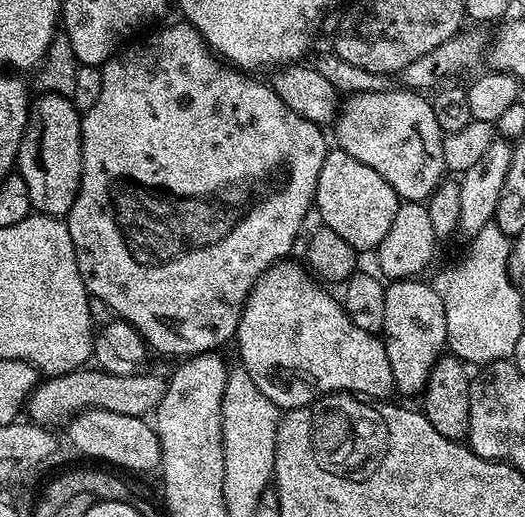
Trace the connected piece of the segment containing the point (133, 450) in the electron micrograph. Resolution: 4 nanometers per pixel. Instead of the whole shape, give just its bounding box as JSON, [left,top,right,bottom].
[66,409,162,473]

